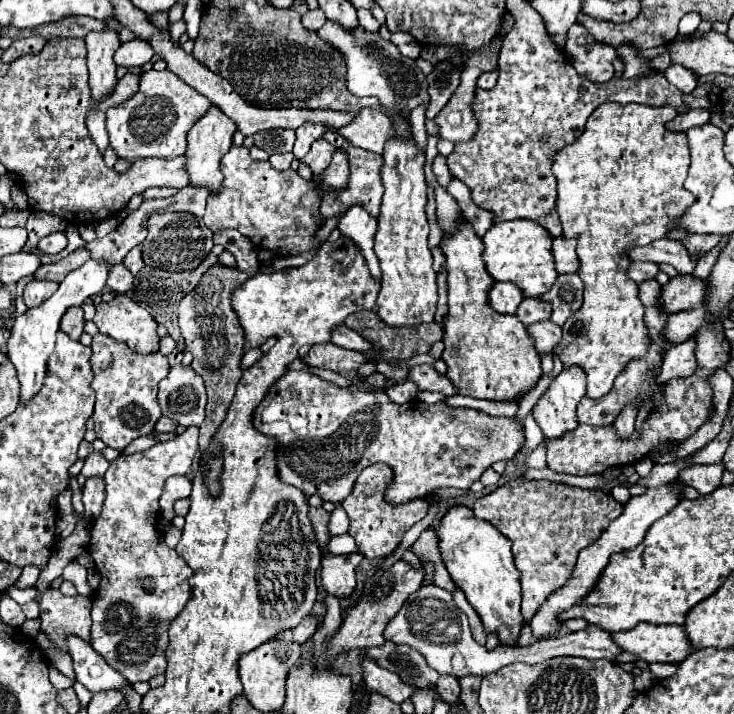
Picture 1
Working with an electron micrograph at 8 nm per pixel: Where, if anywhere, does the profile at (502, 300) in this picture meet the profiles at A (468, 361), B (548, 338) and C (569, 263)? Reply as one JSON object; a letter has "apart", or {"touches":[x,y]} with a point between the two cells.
{"A":{"touches":[494,308]},"B":"apart","C":"apart"}

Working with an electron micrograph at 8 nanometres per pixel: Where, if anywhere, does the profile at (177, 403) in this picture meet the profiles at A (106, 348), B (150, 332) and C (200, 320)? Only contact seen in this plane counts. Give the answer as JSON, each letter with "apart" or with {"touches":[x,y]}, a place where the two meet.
{"A":{"touches":[157,392]},"B":"apart","C":{"touches":[205,392]}}

